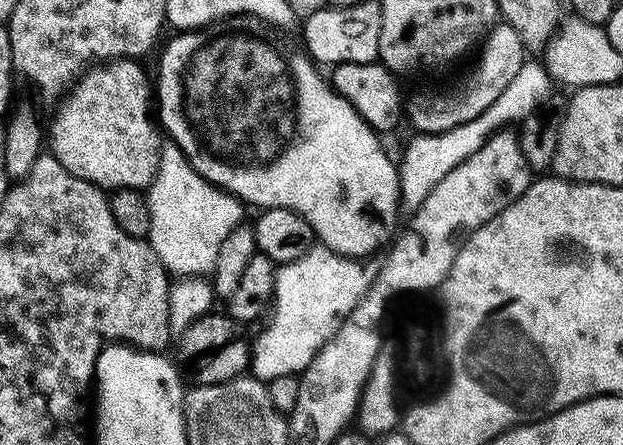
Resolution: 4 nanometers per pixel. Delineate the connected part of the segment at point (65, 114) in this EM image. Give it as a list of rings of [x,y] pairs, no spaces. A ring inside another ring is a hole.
[[[117,59],[107,63],[97,64],[89,68],[84,76],[72,86],[70,92],[59,102],[60,110],[56,113],[56,122],[52,125],[52,149],[51,152],[60,160],[62,167],[90,183],[99,185],[105,191],[115,191],[118,189],[138,189],[147,190],[152,184],[157,171],[159,170],[160,152],[162,148],[161,130],[158,128],[157,118],[154,116],[154,85],[148,81],[148,73],[143,69],[141,62],[136,59]]]

